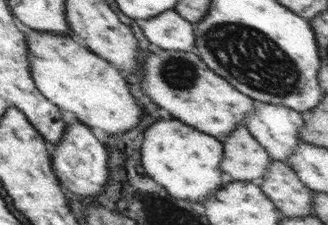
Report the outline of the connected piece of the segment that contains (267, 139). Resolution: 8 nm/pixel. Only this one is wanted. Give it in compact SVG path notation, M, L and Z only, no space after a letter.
M254 100L253 110L246 114L244 125L249 129L254 139L266 149L271 160L288 163L288 159L294 155L298 143L303 142L299 136L299 131L304 123L303 116L299 111L282 104Z

